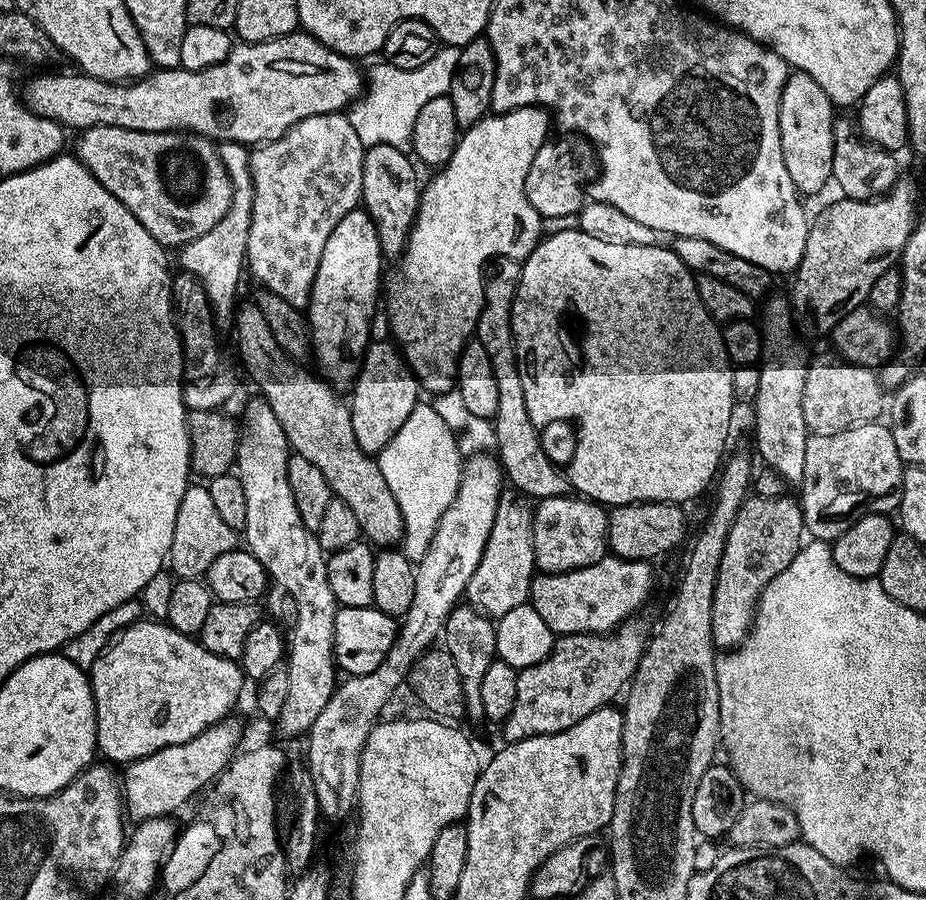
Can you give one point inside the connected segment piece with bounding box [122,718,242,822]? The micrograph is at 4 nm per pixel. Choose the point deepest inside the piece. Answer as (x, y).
(157, 785)

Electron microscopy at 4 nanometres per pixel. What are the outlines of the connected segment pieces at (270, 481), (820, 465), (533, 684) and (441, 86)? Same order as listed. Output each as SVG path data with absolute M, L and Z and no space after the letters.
M255 399L244 408L240 445L236 451L234 465L234 475L242 482L242 490L246 493L246 526L242 530L242 540L248 551L254 554L254 558L262 562L262 566L268 571L271 583L276 588L294 594L294 602L298 602L298 622L290 625L290 631L286 636L288 695L286 702L283 703L281 714L274 721L274 728L279 735L281 732L284 736L303 737L314 726L318 714L322 714L326 702L330 702L338 683L338 669L334 654L334 618L338 605L334 598L334 590L330 590L328 556L322 550L315 532L311 532L302 522L302 514L298 514L294 493L290 490L288 477L290 449L286 434L278 422L278 417L274 415L274 410L270 410L270 406L264 399Z
M887 423L859 424L838 434L809 435L802 482L798 486L807 535L813 540L831 542L866 514L895 513L900 507L905 467Z
M640 618L625 620L603 634L579 632L559 637L545 660L517 671L518 695L514 697L514 710L502 721L503 739L511 742L561 732L574 722L582 722L586 714L611 705L631 681L649 639L650 628Z
M457 45L442 46L434 58L416 70L401 70L385 60L379 62L370 74L367 73L361 97L354 100L346 112L359 141L365 147L390 145L407 151L411 147L414 123L419 111L431 99L447 95L460 53Z

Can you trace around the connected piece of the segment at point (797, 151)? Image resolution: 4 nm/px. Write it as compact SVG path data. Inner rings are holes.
M793 71L789 75L780 99L780 113L778 114L782 134L782 159L786 162L790 182L794 182L797 193L803 194L805 197L822 191L832 180L832 151L834 150L832 131L838 119L837 113L834 114L832 111L834 111L832 100L826 94L826 90L822 90L822 86L818 86L818 82L814 82L814 78L810 78L810 74Z

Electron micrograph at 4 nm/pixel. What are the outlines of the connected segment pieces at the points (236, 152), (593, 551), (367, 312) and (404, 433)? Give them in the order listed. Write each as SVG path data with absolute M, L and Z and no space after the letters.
M229 140L219 141L220 157L222 166L226 166L226 172L232 183L232 201L230 210L222 214L221 220L215 226L206 230L202 238L194 238L194 242L185 244L179 249L179 267L185 272L191 272L196 277L199 287L208 295L212 303L210 316L220 328L229 327L234 316L234 309L237 307L236 291L240 288L240 275L245 275L246 261L248 258L248 239L250 238L250 222L254 210L254 182L250 170L250 158L252 153L249 145L230 142Z
M576 494L541 500L532 513L532 541L540 572L569 572L590 566L608 552L608 512L605 505Z
M357 206L334 226L330 238L326 238L326 247L322 250L322 262L318 262L318 274L314 278L312 293L308 299L306 319L308 330L312 334L311 355L316 356L315 367L322 373L323 379L333 385L351 385L360 372L360 362L364 358L372 332L372 315L376 312L376 299L381 299L380 271L386 267L386 261L380 254L378 230L374 230L374 222L363 207Z
M417 402L414 410L410 410L410 418L402 422L402 430L390 438L378 456L386 486L390 486L390 494L394 494L402 510L402 551L413 562L419 562L426 554L439 519L454 502L462 469L462 455L455 434L442 422L441 415L433 405L424 403Z

